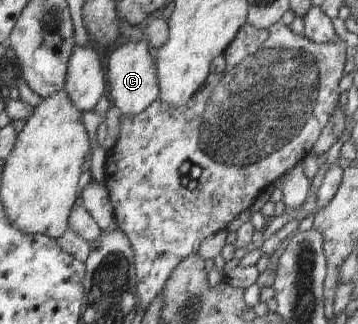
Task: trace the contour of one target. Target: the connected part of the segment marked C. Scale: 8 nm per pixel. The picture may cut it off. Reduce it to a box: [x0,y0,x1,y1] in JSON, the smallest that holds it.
[105,39,159,117]

